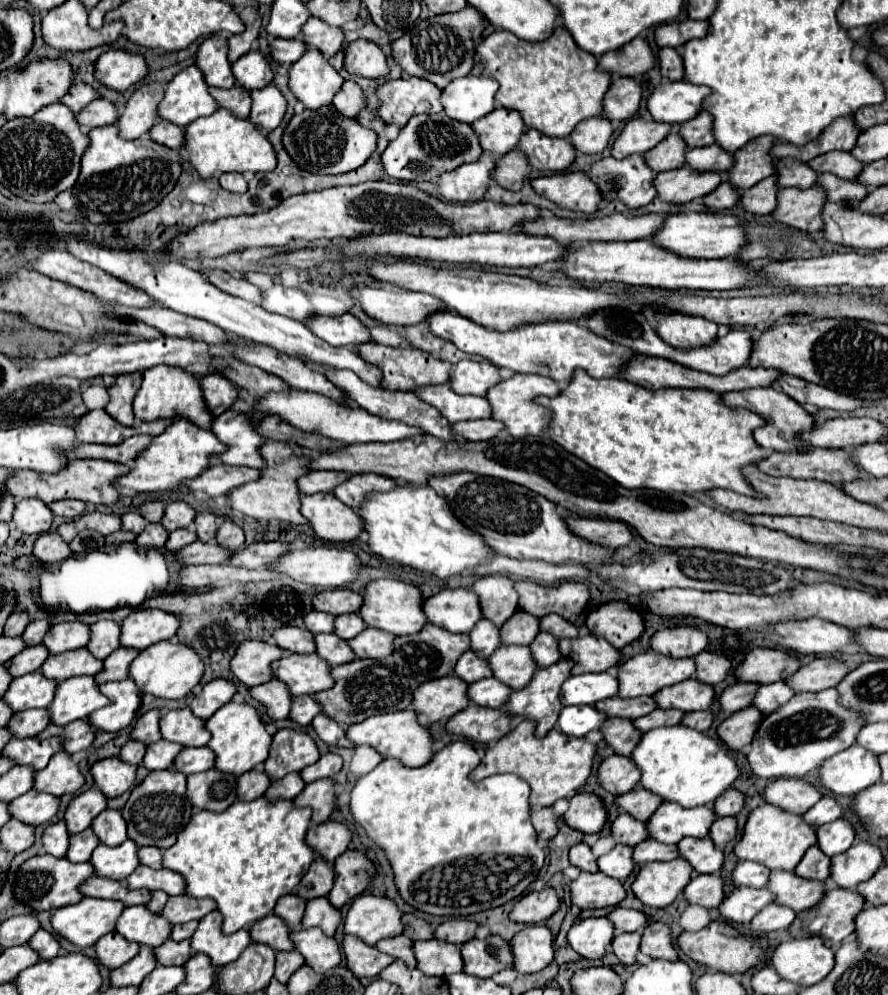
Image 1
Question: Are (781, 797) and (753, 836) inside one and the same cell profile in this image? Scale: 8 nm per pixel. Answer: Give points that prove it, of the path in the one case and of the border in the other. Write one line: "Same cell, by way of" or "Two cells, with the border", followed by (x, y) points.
Two cells, with the border (763, 803), (772, 804), (772, 806), (780, 808), (780, 810), (786, 812), (791, 812), (792, 814), (803, 815)

